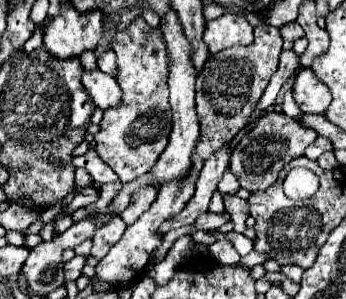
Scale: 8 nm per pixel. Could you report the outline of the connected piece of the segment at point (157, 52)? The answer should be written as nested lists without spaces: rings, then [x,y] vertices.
[[[142,16],[134,18],[132,24],[116,32],[112,38],[112,50],[116,52],[118,86],[122,88],[122,102],[114,110],[104,110],[100,132],[94,134],[96,152],[120,178],[120,182],[132,182],[152,170],[160,154],[168,144],[172,132],[172,110],[168,102],[168,50],[162,36],[162,28],[150,28]]]

